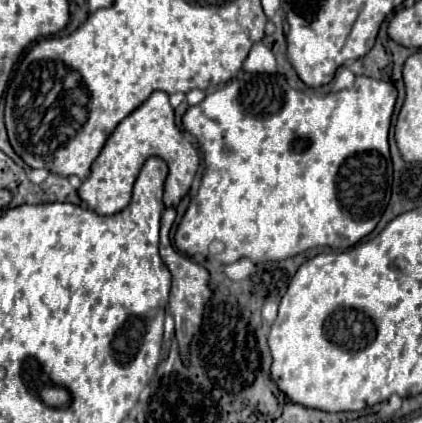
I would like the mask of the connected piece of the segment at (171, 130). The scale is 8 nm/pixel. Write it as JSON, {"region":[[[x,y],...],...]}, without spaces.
{"region":[[[153,92],[147,102],[143,102],[133,114],[129,114],[111,134],[99,158],[91,166],[91,176],[83,180],[77,190],[81,200],[89,204],[91,210],[101,216],[111,216],[121,212],[129,204],[129,194],[133,186],[135,174],[139,174],[143,162],[149,156],[159,156],[169,164],[169,176],[164,184],[163,203],[165,208],[177,206],[181,198],[189,192],[191,182],[199,170],[199,154],[197,148],[185,140],[183,132],[175,126],[175,112],[169,104],[169,96],[165,92]]]}

